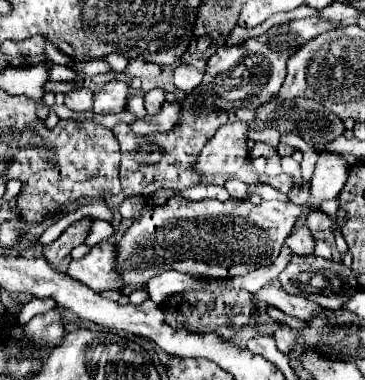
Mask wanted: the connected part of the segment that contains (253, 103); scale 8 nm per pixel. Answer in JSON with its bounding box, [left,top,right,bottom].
[112,17,338,197]

